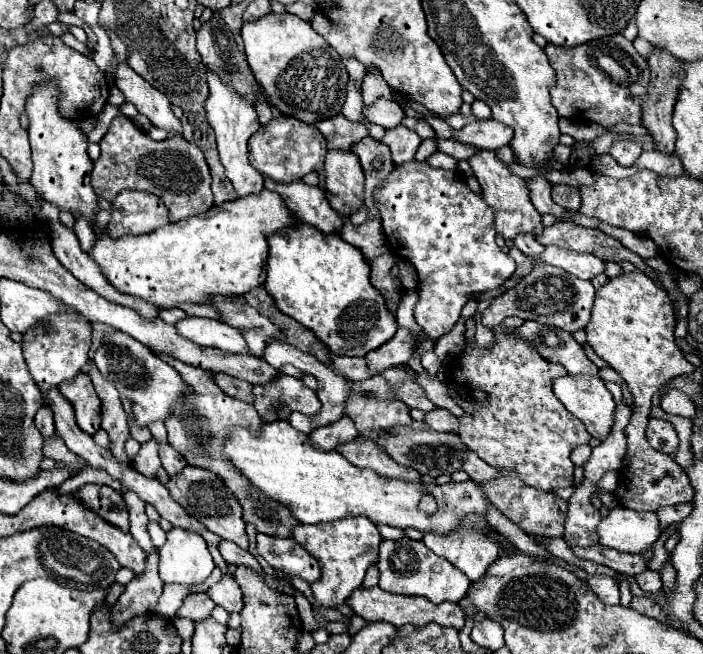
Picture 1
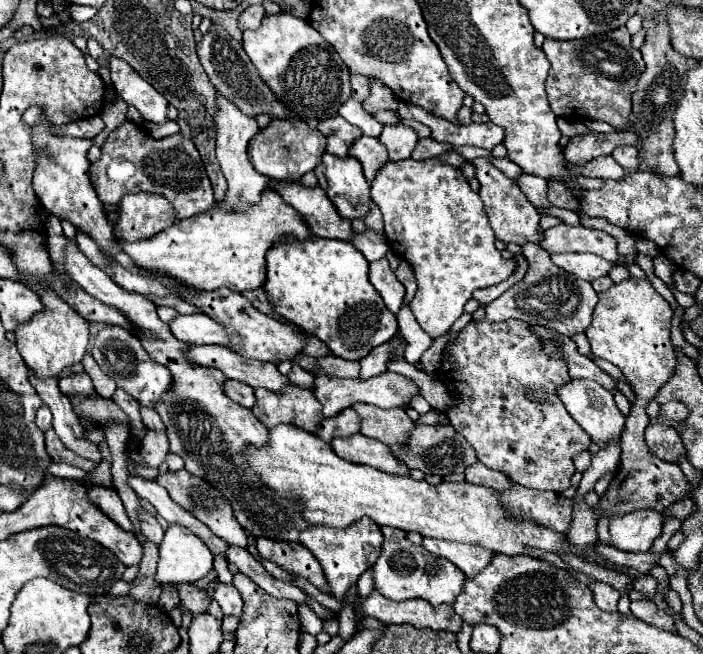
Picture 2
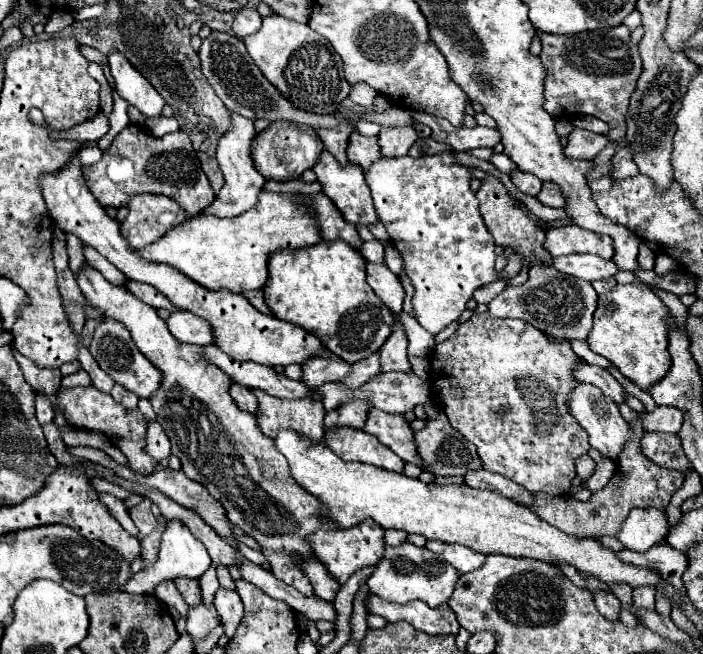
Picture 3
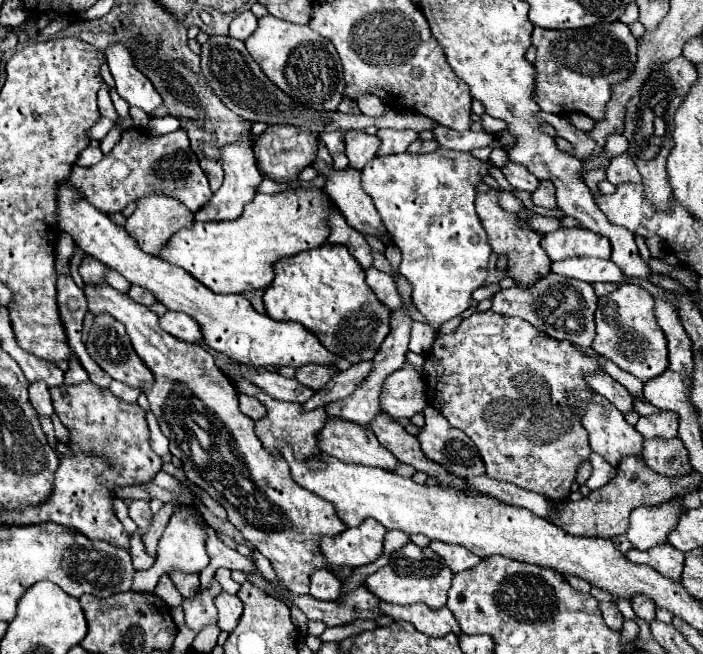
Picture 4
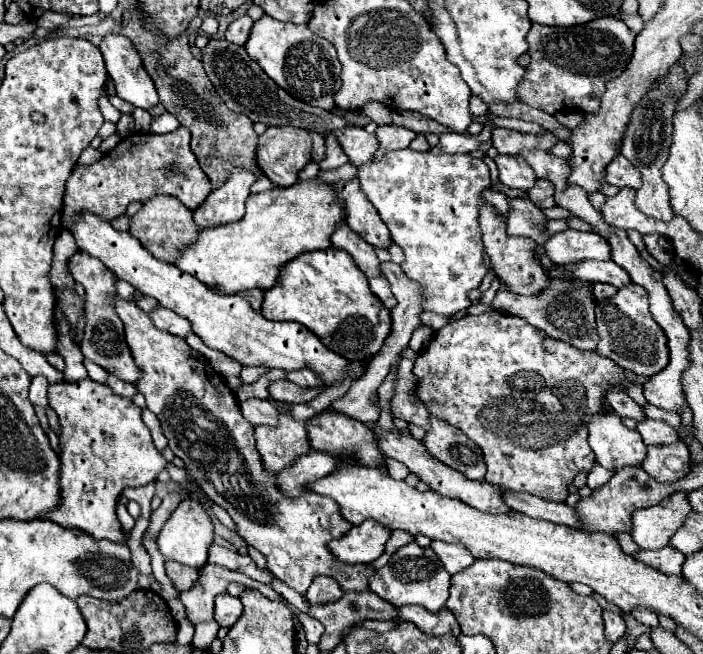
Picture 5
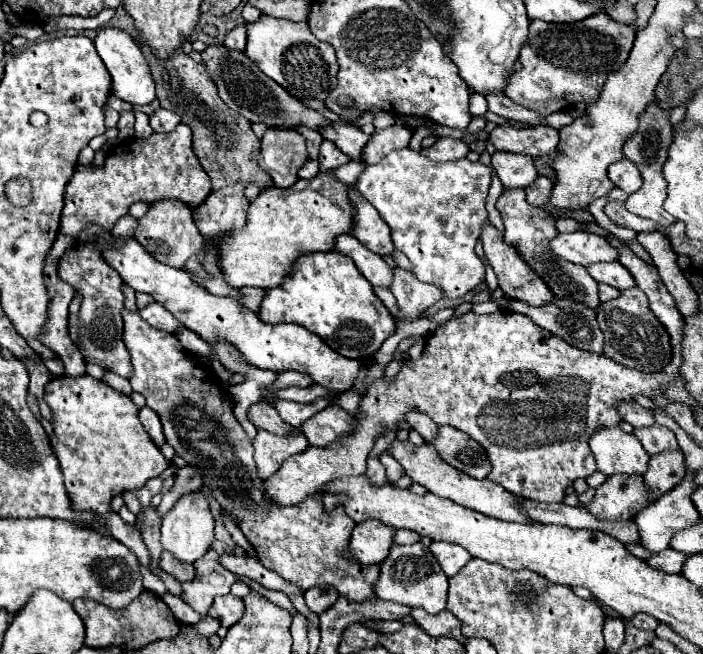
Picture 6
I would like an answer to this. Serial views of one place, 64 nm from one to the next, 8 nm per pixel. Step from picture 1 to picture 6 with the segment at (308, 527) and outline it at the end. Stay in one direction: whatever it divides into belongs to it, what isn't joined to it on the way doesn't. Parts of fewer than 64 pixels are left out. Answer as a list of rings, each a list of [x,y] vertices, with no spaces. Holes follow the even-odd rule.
[[[380,520],[356,524],[344,554],[360,564],[380,564],[388,556],[394,532],[392,526],[386,526]]]

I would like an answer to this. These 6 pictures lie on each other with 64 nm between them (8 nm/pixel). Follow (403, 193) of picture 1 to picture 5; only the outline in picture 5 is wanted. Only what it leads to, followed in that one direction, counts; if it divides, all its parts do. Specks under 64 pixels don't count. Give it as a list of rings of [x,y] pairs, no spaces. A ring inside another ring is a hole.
[[[396,150],[388,152],[382,160],[372,160],[358,168],[358,180],[362,192],[378,210],[380,218],[388,226],[392,234],[392,242],[398,244],[404,252],[404,262],[400,264],[402,272],[420,284],[420,292],[424,296],[422,310],[438,316],[454,316],[456,312],[466,310],[472,302],[468,292],[478,288],[482,278],[486,276],[484,264],[484,246],[482,232],[478,226],[478,206],[482,200],[482,190],[490,186],[490,172],[482,158],[472,158],[470,154],[432,154],[432,152],[412,152]]]

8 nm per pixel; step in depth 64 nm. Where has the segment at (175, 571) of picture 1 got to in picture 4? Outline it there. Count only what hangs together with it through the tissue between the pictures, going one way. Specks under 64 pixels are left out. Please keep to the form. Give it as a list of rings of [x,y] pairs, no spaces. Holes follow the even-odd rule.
[[[190,508],[172,514],[172,518],[170,518],[160,542],[158,542],[158,554],[156,554],[154,566],[150,570],[146,570],[146,572],[136,572],[134,574],[132,590],[134,592],[154,592],[158,580],[164,574],[170,574],[170,570],[180,570],[180,572],[188,572],[188,574],[200,574],[210,564],[210,558],[206,554],[204,542],[206,542],[206,532],[196,522],[196,518],[192,516]]]

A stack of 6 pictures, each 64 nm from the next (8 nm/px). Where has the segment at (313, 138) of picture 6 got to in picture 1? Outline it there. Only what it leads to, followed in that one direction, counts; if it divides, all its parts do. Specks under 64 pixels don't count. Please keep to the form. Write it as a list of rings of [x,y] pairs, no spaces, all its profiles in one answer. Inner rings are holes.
[[[330,150],[324,164],[324,188],[330,206],[340,214],[356,212],[364,202],[364,172],[358,156],[348,150]]]

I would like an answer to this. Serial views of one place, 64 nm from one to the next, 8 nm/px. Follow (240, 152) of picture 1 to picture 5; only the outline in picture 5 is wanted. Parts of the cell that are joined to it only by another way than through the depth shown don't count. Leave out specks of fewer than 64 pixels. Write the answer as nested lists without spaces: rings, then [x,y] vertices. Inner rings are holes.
[[[234,164],[224,186],[212,190],[206,202],[194,210],[194,222],[200,228],[208,228],[240,220],[240,216],[244,216],[244,202],[250,196],[250,186],[256,180],[256,172]]]

